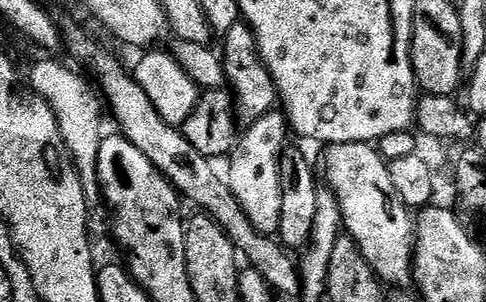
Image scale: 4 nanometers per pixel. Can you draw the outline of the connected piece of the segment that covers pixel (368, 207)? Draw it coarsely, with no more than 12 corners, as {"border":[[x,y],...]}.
{"border":[[371,144],[323,156],[346,235],[384,285],[413,280],[413,216]]}

